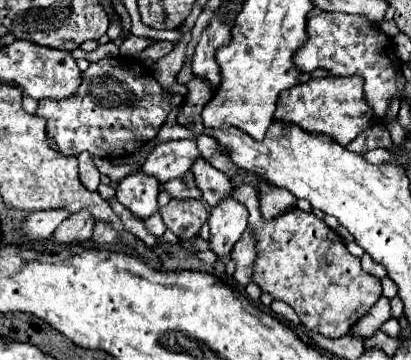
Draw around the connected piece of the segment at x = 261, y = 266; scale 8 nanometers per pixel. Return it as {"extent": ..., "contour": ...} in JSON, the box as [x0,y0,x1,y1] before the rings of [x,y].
{"extent":[232,183,380,339],"contour":[[[248,183],[234,187],[232,197],[250,213],[248,229],[254,233],[258,255],[252,281],[272,299],[288,303],[304,327],[330,339],[344,337],[380,299],[380,279],[362,271],[360,259],[350,255],[340,235],[314,213],[304,213],[294,207],[274,219],[264,219],[258,189]]]}

